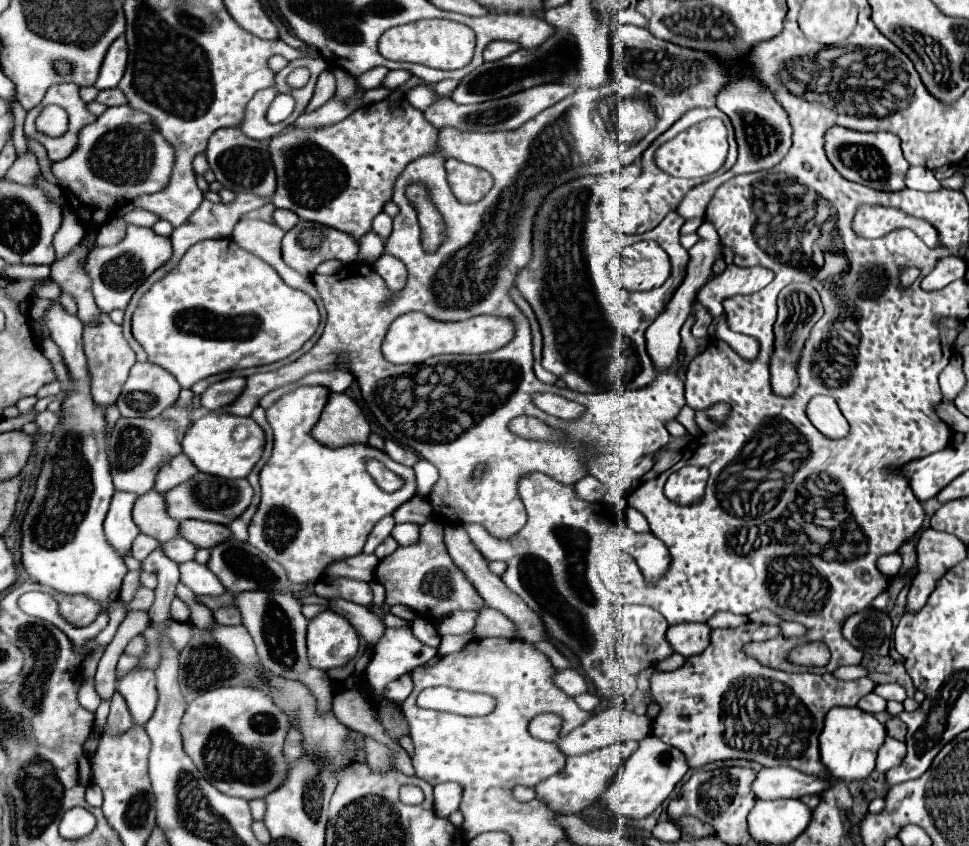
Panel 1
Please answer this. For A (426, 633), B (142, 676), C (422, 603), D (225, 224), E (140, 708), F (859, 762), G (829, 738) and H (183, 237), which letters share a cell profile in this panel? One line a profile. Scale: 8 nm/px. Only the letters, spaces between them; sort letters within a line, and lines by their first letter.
A
B E
C
D H
F G

